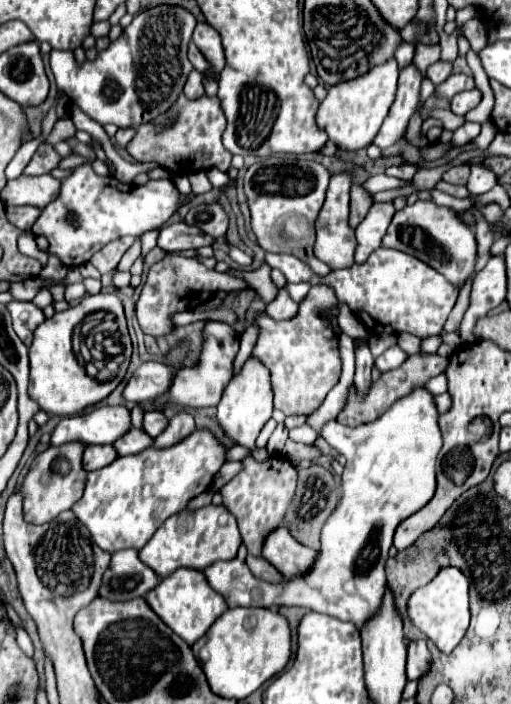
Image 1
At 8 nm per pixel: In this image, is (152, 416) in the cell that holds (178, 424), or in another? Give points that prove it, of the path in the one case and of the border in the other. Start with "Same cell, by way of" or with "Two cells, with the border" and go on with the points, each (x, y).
Two cells, with the border (153, 439), (156, 439), (157, 435), (160, 435), (165, 430), (165, 427), (167, 427), (168, 419)

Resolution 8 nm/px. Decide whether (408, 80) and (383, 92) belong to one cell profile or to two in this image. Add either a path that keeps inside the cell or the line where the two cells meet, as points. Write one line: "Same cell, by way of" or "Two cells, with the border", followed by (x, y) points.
Two cells, with the border (372, 143), (377, 133), (381, 130), (381, 125), (384, 123), (385, 117), (389, 114), (395, 100), (400, 70)

